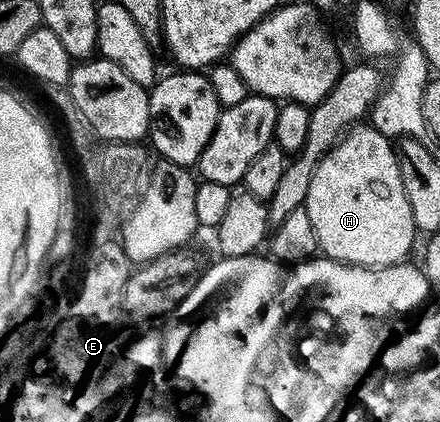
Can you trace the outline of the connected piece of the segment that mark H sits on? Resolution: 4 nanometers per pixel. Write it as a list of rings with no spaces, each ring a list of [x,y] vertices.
[[[371,125],[351,126],[349,130],[343,134],[342,138],[322,156],[322,159],[319,160],[316,169],[312,173],[312,185],[308,185],[308,197],[306,198],[304,206],[308,213],[308,218],[312,223],[312,229],[315,231],[317,250],[321,252],[325,258],[335,259],[341,263],[360,265],[361,267],[387,267],[393,263],[403,262],[403,260],[409,256],[406,254],[414,247],[416,232],[414,230],[414,222],[412,221],[412,209],[409,208],[408,197],[404,193],[404,181],[400,181],[400,165],[396,161],[394,143]]]

